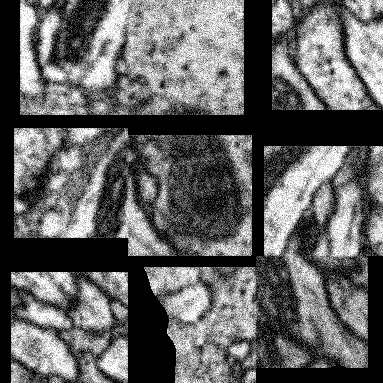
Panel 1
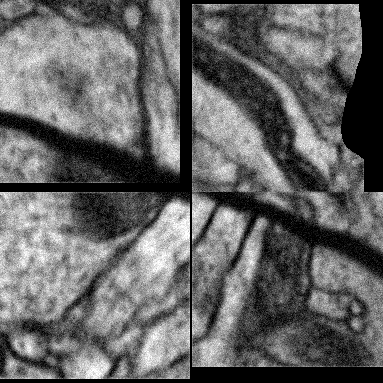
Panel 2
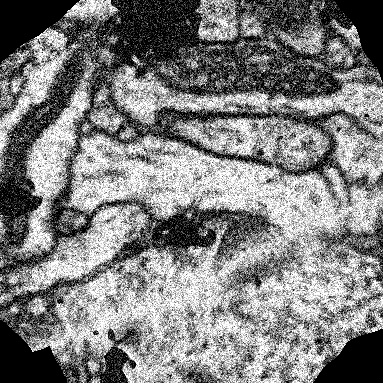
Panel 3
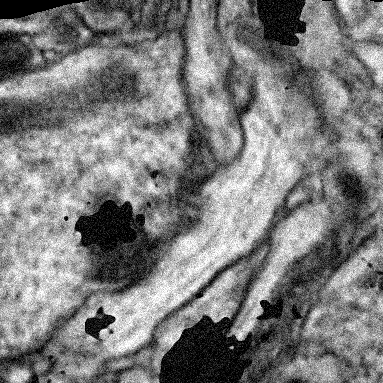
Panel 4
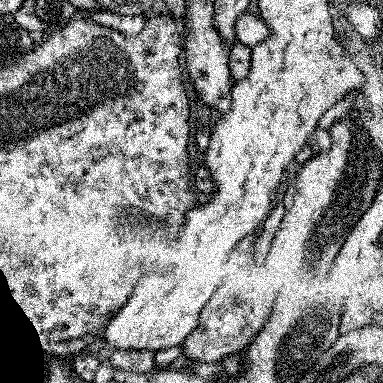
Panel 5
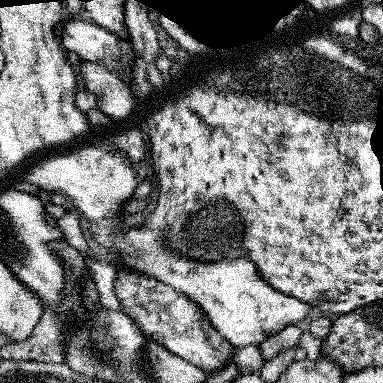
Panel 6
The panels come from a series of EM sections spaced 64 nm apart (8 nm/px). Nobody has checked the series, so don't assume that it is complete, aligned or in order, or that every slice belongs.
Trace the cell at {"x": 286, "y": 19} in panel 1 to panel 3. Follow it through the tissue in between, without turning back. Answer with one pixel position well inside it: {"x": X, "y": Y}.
{"x": 105, "y": 116}

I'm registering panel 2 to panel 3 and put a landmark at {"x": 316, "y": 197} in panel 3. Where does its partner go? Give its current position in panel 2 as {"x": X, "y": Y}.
{"x": 143, "y": 291}

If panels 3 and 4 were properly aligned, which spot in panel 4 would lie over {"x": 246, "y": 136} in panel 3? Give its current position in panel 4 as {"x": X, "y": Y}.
{"x": 221, "y": 303}

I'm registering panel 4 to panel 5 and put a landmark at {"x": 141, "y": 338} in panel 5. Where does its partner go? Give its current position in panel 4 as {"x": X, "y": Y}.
{"x": 82, "y": 351}

